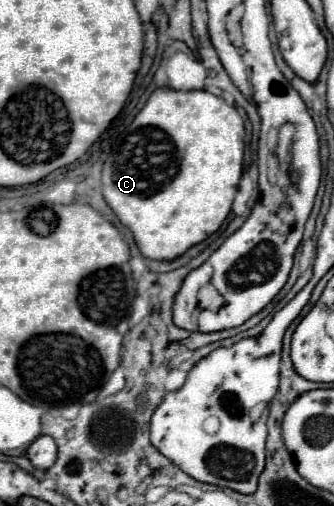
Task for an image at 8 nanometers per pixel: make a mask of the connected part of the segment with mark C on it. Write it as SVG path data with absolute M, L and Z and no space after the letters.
M161 87L151 93L145 107L129 125L123 147L107 157L101 177L107 205L115 211L119 221L133 231L143 257L159 261L175 259L223 225L243 171L243 137L245 127L237 109L209 91L175 91Z

